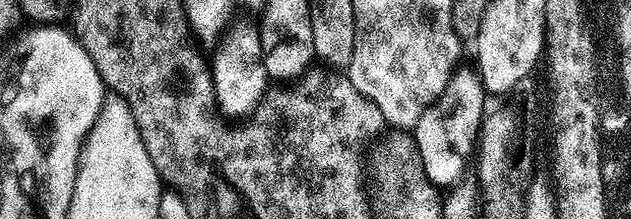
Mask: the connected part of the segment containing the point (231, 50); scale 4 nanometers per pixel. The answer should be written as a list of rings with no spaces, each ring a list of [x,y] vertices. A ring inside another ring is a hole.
[[[253,27],[229,31],[219,43],[216,57],[210,60],[212,85],[216,95],[215,107],[219,115],[247,118],[260,105],[270,88],[270,81],[264,69],[264,56],[260,45],[260,33]]]

